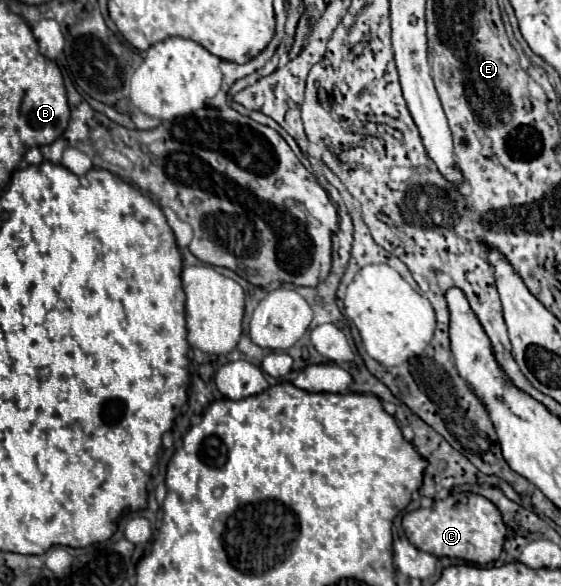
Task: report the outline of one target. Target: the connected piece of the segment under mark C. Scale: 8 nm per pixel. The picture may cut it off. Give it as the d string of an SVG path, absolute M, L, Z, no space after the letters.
M468 493L466 503L460 501L460 497L446 497L442 501L434 501L432 507L428 509L416 509L402 519L404 533L408 541L436 557L450 557L450 559L464 559L468 563L476 565L488 565L494 563L504 545L506 537L506 527L502 521L502 515L498 513L498 507L484 499L482 495Z

